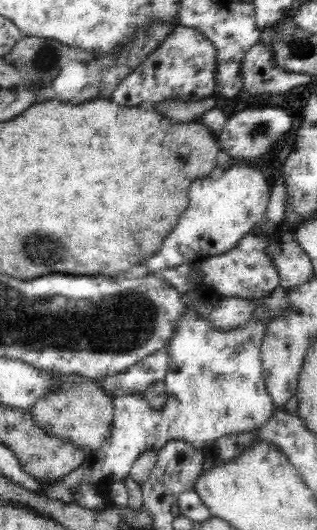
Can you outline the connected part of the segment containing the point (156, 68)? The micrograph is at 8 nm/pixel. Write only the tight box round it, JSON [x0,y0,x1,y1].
[109,25,217,107]

